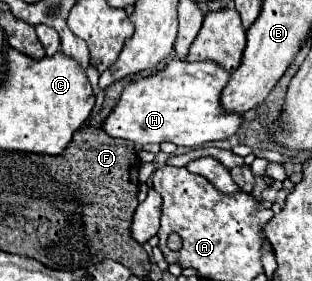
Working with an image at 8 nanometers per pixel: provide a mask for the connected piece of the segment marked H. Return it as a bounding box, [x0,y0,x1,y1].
[103,58,245,148]

